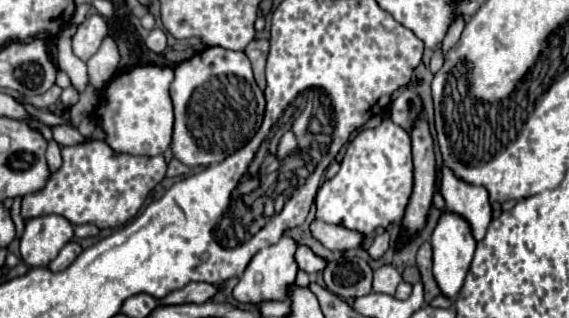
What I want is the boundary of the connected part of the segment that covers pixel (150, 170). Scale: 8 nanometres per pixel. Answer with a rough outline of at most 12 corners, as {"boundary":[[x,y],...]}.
{"boundary":[[65,146],[21,216],[121,228],[165,178],[165,158]]}

